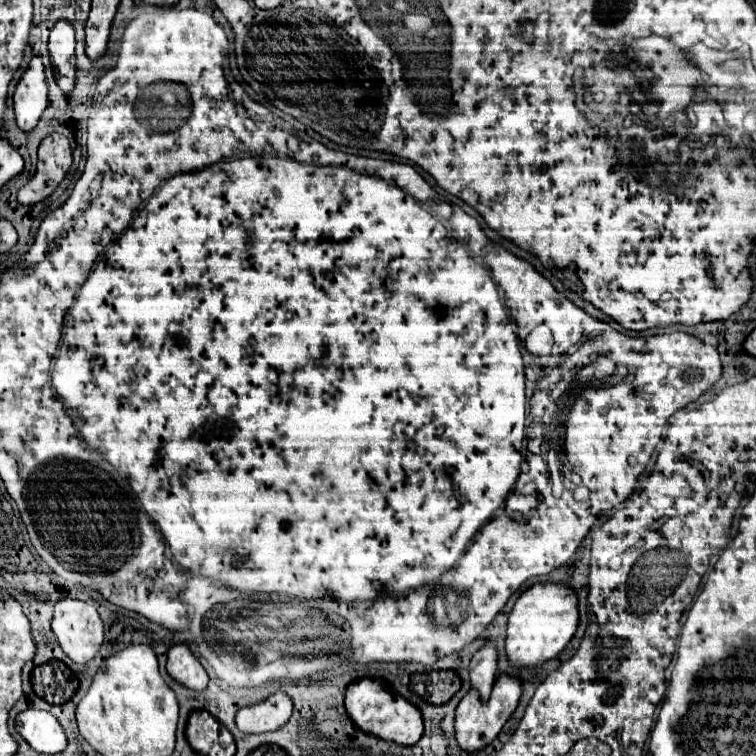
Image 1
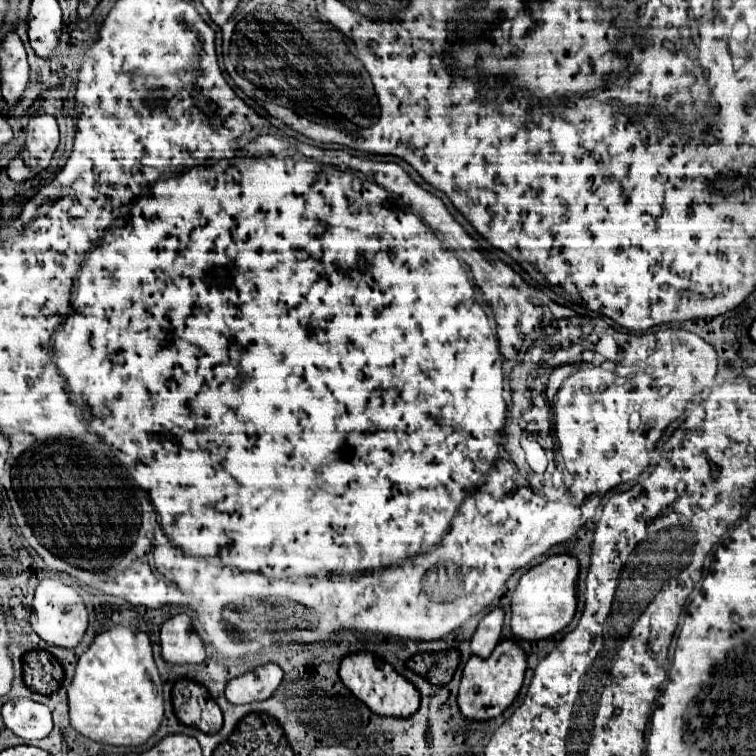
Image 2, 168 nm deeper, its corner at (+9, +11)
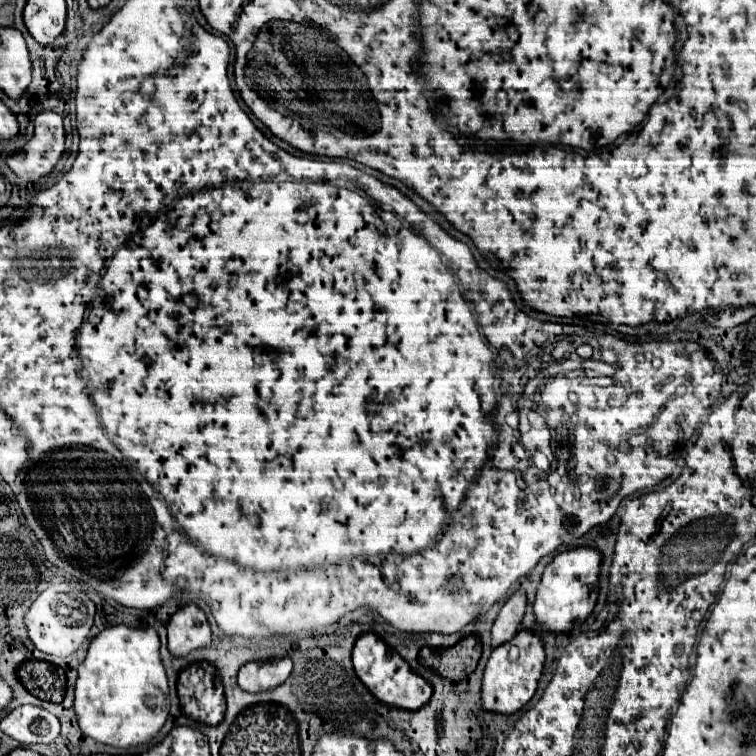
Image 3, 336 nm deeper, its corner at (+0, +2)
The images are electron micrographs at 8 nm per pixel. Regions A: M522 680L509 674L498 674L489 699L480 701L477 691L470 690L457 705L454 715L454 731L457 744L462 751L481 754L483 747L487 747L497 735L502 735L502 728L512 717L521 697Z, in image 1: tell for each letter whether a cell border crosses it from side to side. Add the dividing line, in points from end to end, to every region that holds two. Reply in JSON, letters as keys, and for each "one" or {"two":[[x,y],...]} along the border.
{"A":"one"}

